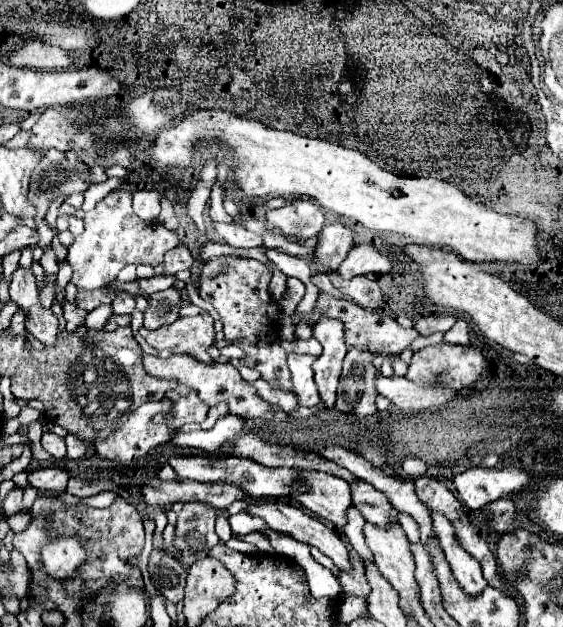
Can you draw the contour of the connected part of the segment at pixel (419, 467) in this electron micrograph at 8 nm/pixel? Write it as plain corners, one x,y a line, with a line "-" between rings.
407,458
407,460
403,460
401,468
403,468
405,476
407,476
407,478
411,478
411,480
425,476
425,470
427,470
425,462
419,462
417,458

